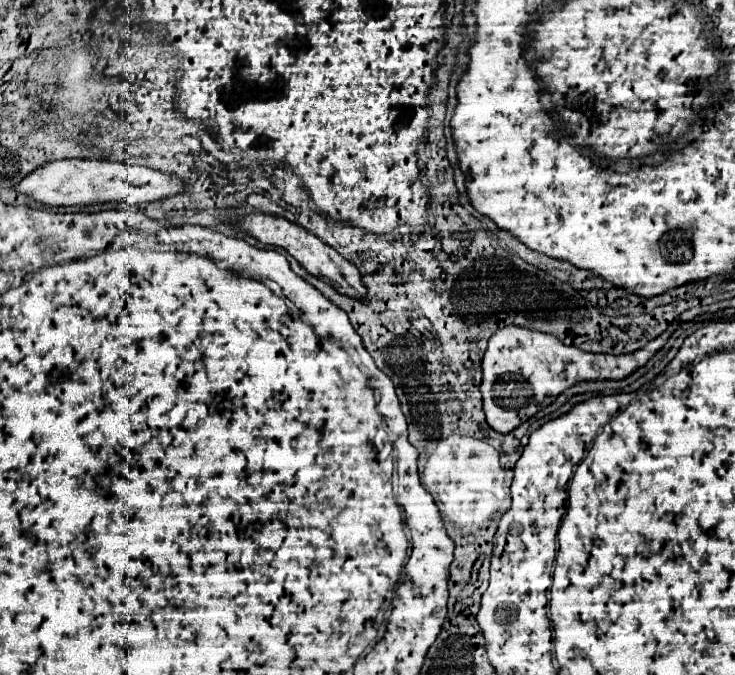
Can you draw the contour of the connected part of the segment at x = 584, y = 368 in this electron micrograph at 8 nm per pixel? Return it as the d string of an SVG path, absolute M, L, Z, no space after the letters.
M678 321L672 323L660 337L644 345L642 349L628 353L628 355L598 355L590 351L582 351L578 347L564 345L558 337L540 333L528 327L506 325L496 331L490 341L488 349L482 359L484 379L480 391L484 395L484 411L490 427L498 433L510 433L520 423L534 417L540 409L548 407L576 383L582 381L606 381L614 379L620 381L634 373L638 367L646 365L646 361L664 347L668 337L678 329Z

